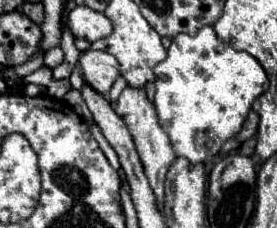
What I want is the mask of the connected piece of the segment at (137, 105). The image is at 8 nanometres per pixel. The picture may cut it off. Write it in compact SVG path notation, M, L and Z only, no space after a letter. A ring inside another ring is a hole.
M126 86L120 94L120 100L118 104L114 106L118 116L122 116L122 120L126 122L132 138L134 138L134 144L136 144L136 150L138 150L138 156L144 164L144 174L150 182L150 188L154 190L156 194L156 200L158 200L158 208L162 210L162 200L164 200L164 178L166 178L166 172L170 168L170 164L174 162L176 154L174 150L170 148L170 138L166 136L166 132L162 130L162 126L158 124L158 118L156 118L156 110L154 110L154 104L148 100L146 96L146 90L144 88L132 88L132 86Z

